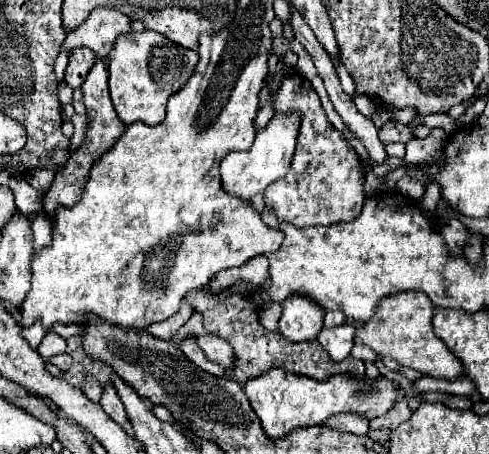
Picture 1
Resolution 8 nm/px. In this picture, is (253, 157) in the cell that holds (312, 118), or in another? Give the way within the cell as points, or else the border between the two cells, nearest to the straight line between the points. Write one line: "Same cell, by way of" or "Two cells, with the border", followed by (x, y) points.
Two cells, with the border (264, 192), (273, 181), (278, 181), (285, 177), (287, 171), (291, 168), (296, 144), (300, 136), (301, 112), (275, 113)

